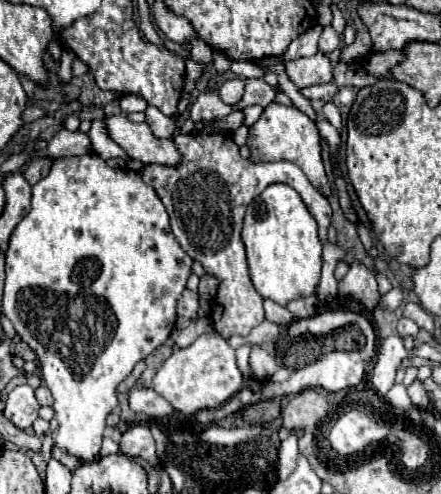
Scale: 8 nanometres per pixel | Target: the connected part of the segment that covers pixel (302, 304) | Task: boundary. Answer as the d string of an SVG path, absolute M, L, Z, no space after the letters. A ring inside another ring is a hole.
M307 296L307 298L297 298L297 300L291 300L287 304L287 310L295 316L295 318L309 318L315 314L315 304L317 304L317 298L315 296Z

